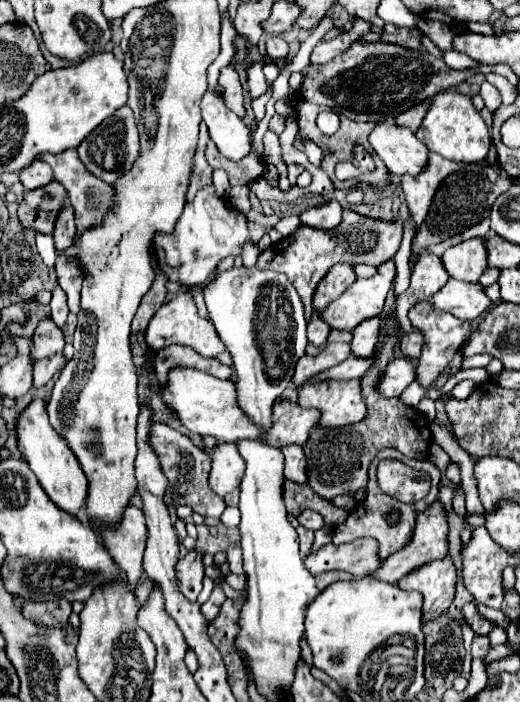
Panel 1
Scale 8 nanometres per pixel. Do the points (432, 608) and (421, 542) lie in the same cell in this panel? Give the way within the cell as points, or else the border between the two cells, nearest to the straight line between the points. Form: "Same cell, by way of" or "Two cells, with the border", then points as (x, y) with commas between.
Two cells, with the border (397, 584), (404, 576), (407, 576), (409, 573), (415, 572), (418, 568), (424, 567), (426, 564), (432, 563), (434, 560), (444, 559), (447, 555)

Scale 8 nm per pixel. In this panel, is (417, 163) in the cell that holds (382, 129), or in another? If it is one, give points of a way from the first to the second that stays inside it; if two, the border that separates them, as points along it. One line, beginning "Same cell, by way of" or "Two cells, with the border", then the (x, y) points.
Same cell, by way of (403, 141)

